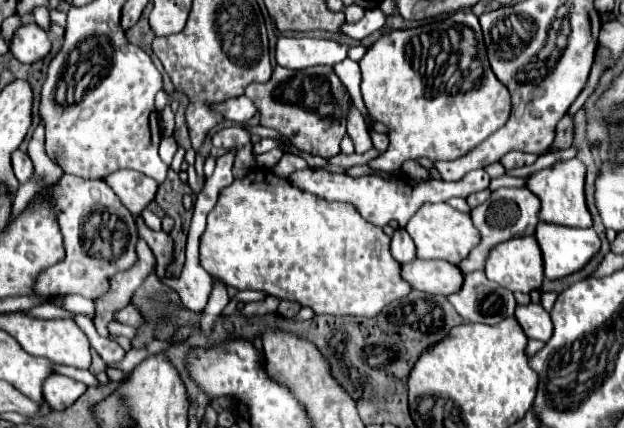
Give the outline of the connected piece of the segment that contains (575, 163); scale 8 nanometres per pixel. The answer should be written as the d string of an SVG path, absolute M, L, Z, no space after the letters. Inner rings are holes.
M580 159L558 161L552 167L540 169L526 179L526 187L540 199L540 221L566 225L566 227L592 227L592 217L584 199L584 163Z

